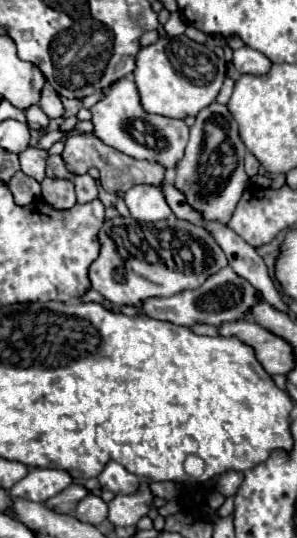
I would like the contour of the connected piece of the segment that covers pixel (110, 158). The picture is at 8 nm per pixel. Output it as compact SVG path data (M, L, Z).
M91 133L69 135L65 139L65 149L63 149L61 157L63 157L71 175L83 175L91 167L97 167L101 173L103 189L109 193L117 193L117 195L123 195L127 189L131 189L133 185L139 185L139 183L149 183L149 185L161 187L163 179L165 179L165 167L161 163L139 161L139 159L133 159L129 155L123 155L121 151L115 151L113 147L107 147L103 141L95 139L95 135L91 135Z

